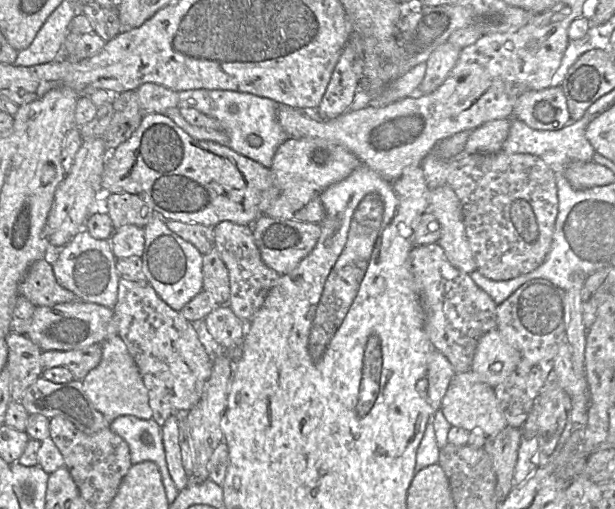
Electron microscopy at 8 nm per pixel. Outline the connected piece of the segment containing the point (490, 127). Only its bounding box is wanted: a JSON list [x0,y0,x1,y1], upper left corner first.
[466,118,511,154]

